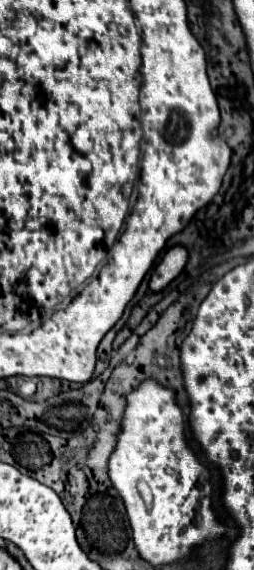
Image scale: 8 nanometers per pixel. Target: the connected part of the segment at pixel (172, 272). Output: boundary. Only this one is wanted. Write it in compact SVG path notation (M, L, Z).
M175 245L175 247L167 249L161 263L151 273L149 289L151 291L163 291L183 271L185 263L187 263L187 249L185 247Z

